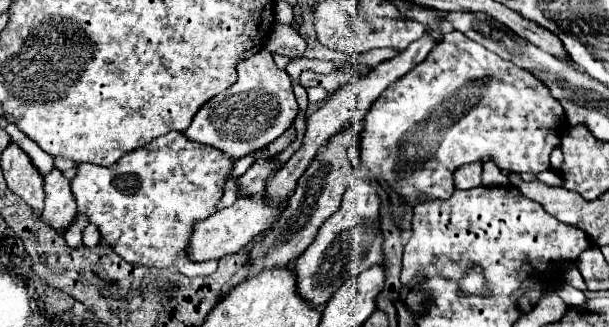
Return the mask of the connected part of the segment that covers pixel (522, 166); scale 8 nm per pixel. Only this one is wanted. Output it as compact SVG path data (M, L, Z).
M453 30L435 44L423 64L415 66L371 106L361 132L361 166L355 172L355 182L345 190L341 208L319 228L315 242L295 262L297 292L311 306L323 306L339 290L343 280L359 276L383 260L383 234L379 234L379 186L387 192L397 192L403 198L419 198L425 194L433 200L447 200L453 188L453 170L477 162L479 158L493 158L493 162L507 172L539 174L549 168L549 156L567 130L563 108L551 98L549 90L529 72L517 68L513 62L501 60L481 44L469 40Z

